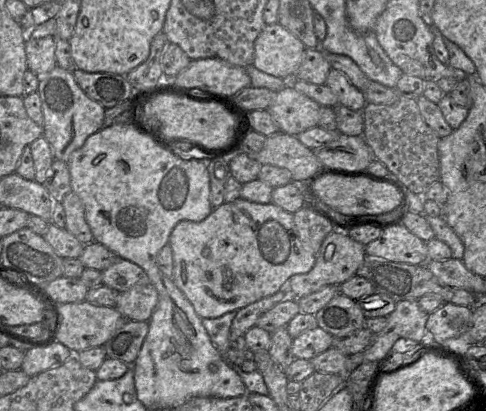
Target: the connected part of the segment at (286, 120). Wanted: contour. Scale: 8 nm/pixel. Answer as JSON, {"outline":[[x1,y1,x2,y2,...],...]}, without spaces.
{"outline":[[287,85,276,92,267,110,280,132,296,137,318,126,320,108,316,101]]}

